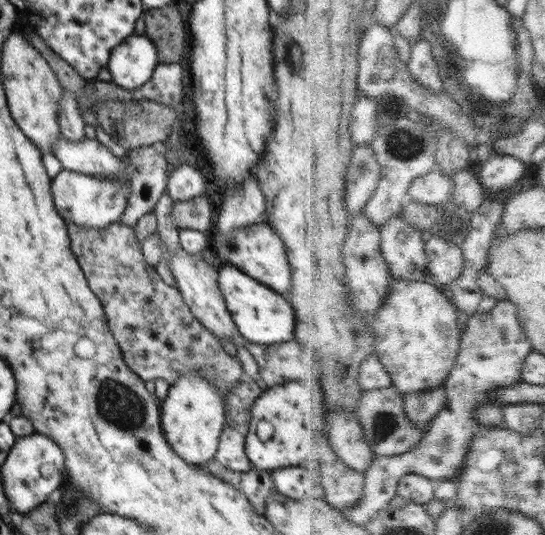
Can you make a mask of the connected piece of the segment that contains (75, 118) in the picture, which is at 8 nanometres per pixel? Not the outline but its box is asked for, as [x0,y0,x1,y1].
[58,91,85,141]

